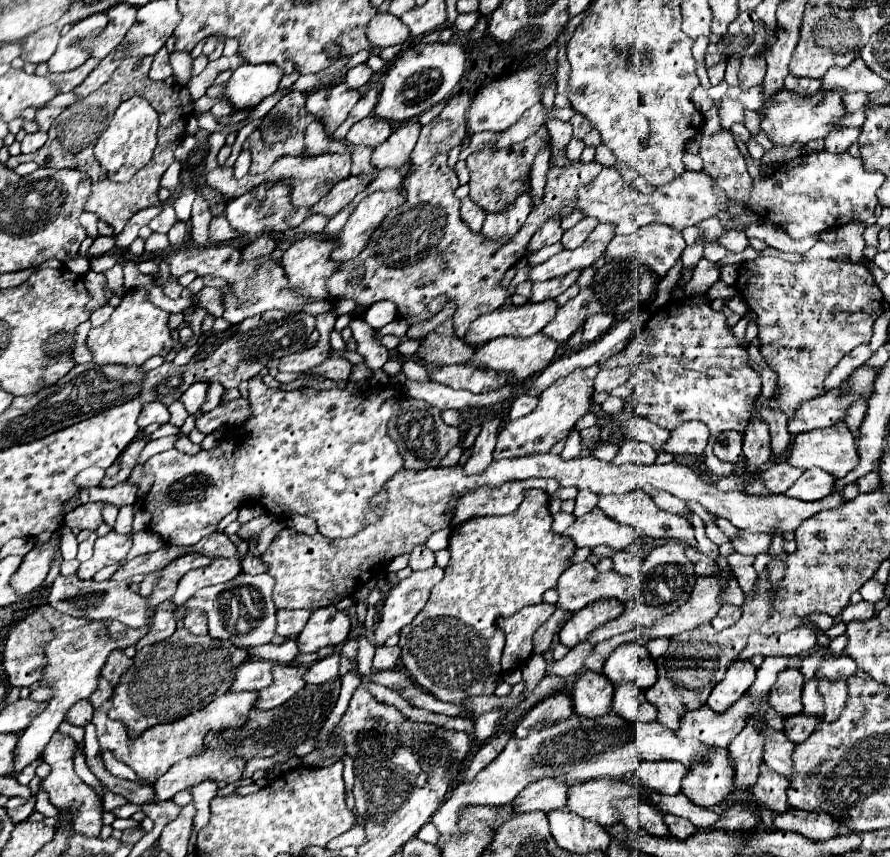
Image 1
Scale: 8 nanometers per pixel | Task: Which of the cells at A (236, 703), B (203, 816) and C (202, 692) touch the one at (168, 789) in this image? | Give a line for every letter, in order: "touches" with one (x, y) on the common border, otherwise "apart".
A: touches (177, 762)
B: touches (203, 781)
C: apart

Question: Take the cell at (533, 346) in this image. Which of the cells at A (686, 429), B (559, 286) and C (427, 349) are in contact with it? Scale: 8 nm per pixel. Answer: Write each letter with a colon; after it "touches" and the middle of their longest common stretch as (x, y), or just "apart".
A: apart
B: apart
C: touches (473, 356)

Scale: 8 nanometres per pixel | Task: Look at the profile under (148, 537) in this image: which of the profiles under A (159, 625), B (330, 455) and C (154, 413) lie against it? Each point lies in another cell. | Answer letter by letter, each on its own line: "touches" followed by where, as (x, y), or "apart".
A: apart
B: touches (157, 533)
C: apart

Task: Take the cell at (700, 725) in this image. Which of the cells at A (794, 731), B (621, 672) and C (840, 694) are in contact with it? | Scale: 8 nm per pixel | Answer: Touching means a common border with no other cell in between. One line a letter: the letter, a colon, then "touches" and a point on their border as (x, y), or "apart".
A: apart
B: apart
C: apart

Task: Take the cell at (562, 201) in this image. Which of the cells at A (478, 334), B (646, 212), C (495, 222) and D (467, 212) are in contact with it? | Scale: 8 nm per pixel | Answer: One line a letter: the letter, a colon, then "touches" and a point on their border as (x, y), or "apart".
A: touches (481, 315)
B: touches (578, 187)
C: touches (509, 236)
D: touches (465, 221)

